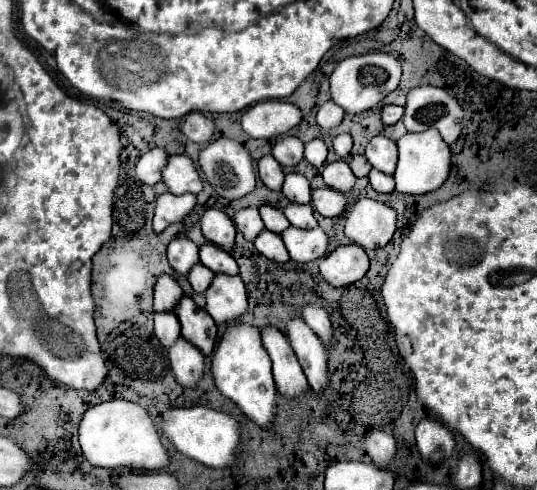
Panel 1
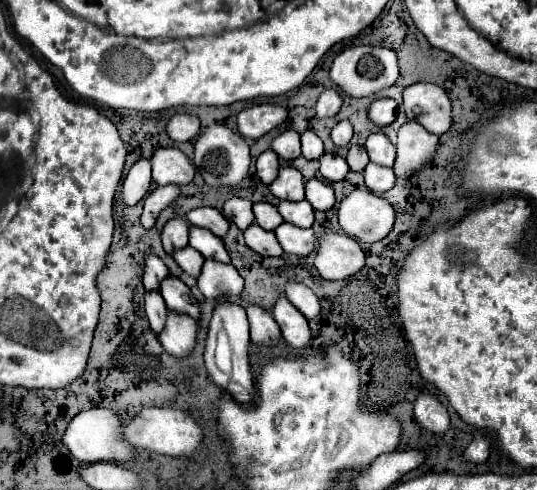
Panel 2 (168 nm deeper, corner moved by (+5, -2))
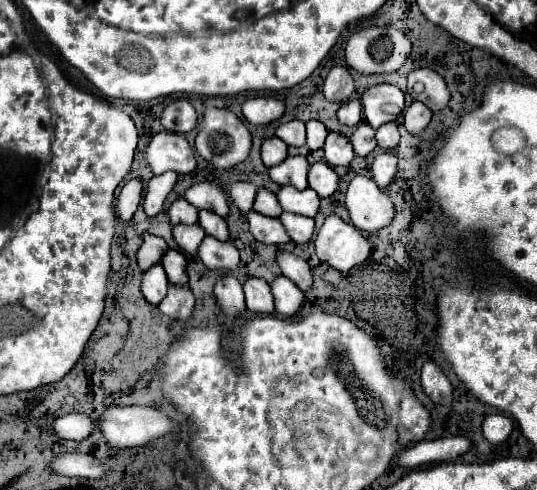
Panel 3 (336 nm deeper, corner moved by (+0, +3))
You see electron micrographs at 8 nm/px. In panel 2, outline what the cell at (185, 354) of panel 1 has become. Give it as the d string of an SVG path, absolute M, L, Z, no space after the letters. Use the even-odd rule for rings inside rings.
M167 311L167 321L163 331L159 333L159 341L167 353L175 357L185 357L191 353L195 345L195 333L197 333L195 319L177 311Z

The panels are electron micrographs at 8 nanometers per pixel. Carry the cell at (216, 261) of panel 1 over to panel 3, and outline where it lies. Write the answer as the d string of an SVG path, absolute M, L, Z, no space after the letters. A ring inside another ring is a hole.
M200 210L198 224L208 236L212 236L212 238L216 238L220 242L228 242L228 226L226 226L224 218L218 218L216 214L212 214L208 210Z

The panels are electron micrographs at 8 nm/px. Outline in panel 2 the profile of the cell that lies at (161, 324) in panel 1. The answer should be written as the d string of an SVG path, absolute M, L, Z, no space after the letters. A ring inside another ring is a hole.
M145 291L145 313L155 333L161 333L167 317L167 307L159 291Z

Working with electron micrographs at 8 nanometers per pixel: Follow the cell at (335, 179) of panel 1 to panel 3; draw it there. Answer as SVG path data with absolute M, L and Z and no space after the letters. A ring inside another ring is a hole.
M336 132L328 134L324 152L326 152L326 162L330 166L348 166L354 160L354 150L352 150L350 140Z

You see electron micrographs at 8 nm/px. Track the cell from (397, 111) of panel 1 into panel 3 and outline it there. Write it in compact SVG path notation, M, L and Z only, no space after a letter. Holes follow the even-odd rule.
M392 84L372 86L362 96L362 110L372 128L396 122L404 110L404 94Z

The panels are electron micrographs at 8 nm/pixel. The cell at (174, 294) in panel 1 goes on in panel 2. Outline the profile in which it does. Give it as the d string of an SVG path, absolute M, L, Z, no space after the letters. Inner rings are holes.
M147 255L145 257L145 271L143 271L143 285L147 291L159 289L161 281L169 275L167 265L157 257L157 255Z

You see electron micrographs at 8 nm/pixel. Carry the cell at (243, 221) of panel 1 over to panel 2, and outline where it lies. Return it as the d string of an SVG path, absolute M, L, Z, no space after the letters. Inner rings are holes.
M231 197L225 201L223 207L223 215L235 223L241 231L245 231L251 223L253 223L253 211L251 211L251 201L243 199L243 197Z

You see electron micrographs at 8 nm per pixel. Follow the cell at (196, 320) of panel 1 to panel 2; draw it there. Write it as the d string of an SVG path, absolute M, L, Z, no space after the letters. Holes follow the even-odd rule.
M169 275L163 285L161 285L161 295L167 303L167 309L171 311L179 311L179 313L187 313L193 319L199 319L199 303L193 299L191 289L177 277Z

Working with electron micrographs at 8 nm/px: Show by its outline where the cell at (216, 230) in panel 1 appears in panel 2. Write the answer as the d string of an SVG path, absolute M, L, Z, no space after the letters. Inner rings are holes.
M197 207L197 209L191 209L187 213L187 221L191 225L197 225L197 227L205 227L209 229L211 233L215 233L217 237L223 237L229 229L229 221L223 217L221 211L217 211L215 207Z

